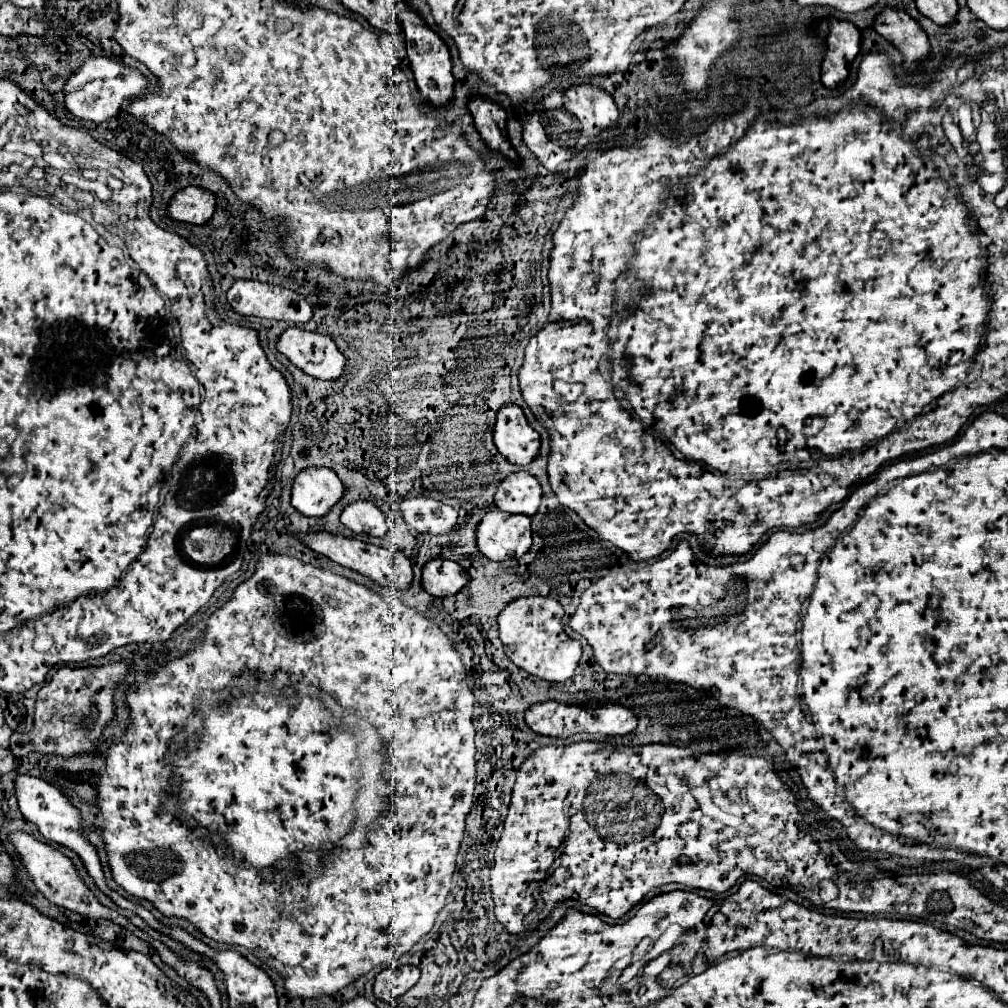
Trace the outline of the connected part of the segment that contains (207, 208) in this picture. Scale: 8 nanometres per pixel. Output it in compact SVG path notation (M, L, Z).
M185 187L175 193L167 213L177 221L203 225L215 213L215 193L201 187Z

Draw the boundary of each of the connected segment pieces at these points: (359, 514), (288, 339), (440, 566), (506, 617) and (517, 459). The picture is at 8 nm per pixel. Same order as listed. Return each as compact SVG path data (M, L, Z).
M357 501L347 505L341 513L341 523L357 535L367 533L371 537L387 537L391 529L387 517L371 501Z
M289 327L277 343L277 349L307 375L335 381L345 373L347 357L333 343L333 337Z
M433 559L423 567L423 589L433 597L459 593L469 583L469 573L455 561Z
M519 597L511 601L499 615L499 633L505 645L505 655L523 671L551 681L563 683L567 681L579 659L581 659L581 643L571 639L561 625L563 607L557 599L551 597Z
M503 405L495 423L495 445L499 453L515 465L529 465L539 455L539 433L529 425L521 407Z

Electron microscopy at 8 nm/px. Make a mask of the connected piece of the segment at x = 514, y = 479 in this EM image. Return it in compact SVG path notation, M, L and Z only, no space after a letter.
M527 471L507 475L495 493L495 505L505 513L535 515L541 503L541 485Z

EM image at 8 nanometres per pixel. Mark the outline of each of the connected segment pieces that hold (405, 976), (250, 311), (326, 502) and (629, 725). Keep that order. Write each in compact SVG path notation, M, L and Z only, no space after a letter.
M415 965L385 969L375 979L375 997L385 999L387 1003L395 1003L417 981L419 981L419 969Z
M239 279L227 291L227 301L241 315L265 319L281 319L289 323L307 323L313 317L313 307L305 297L281 285L269 285L253 279Z
M309 467L295 477L291 503L307 517L323 517L341 501L343 493L345 487L333 469Z
M545 701L533 705L525 713L525 723L539 735L567 739L575 733L595 733L595 735L627 735L637 727L635 715L623 705L605 705L605 707L579 707L579 705L565 705L557 701Z

